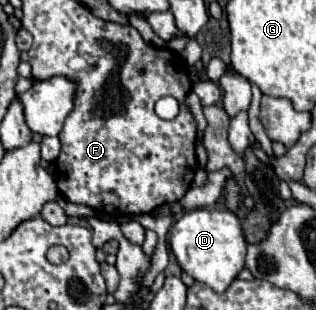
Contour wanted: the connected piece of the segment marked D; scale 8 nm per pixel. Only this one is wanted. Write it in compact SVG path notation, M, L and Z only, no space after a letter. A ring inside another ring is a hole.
M220 209L188 211L174 223L168 243L182 271L186 271L194 281L208 285L216 293L226 291L228 285L236 279L236 275L244 269L246 241L240 229L240 219L232 211Z

